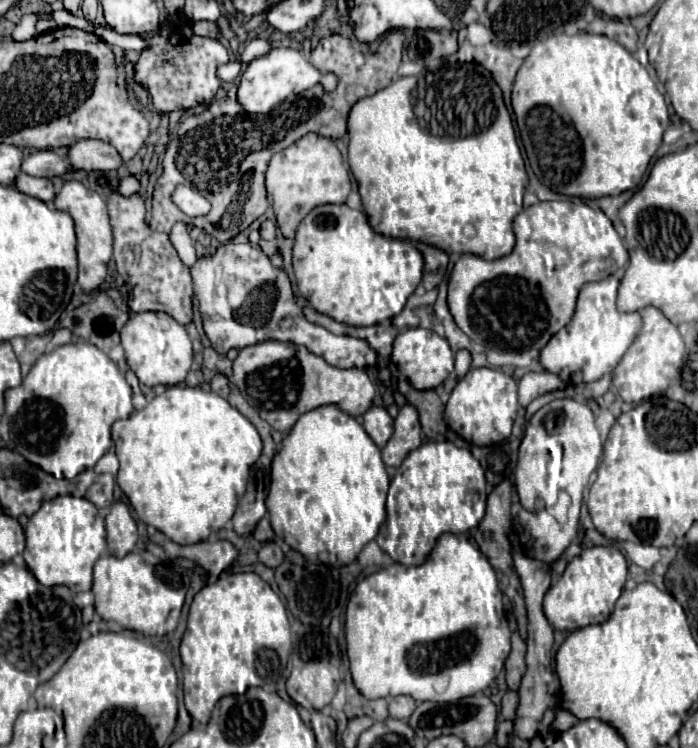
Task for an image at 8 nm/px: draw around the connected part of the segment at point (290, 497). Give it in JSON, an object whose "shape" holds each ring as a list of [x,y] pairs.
{"shape":[[[334,404],[310,410],[298,418],[290,434],[284,438],[280,452],[272,460],[272,482],[266,496],[272,530],[306,560],[318,562],[320,554],[328,552],[334,554],[342,566],[352,564],[360,550],[376,538],[386,520],[388,482],[380,450],[356,418],[344,414]]]}

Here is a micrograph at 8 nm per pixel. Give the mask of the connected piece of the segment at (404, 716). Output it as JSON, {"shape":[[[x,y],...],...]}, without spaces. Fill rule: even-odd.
{"shape":[[[396,696],[390,700],[390,716],[398,720],[408,720],[416,708],[416,702],[410,696]]]}

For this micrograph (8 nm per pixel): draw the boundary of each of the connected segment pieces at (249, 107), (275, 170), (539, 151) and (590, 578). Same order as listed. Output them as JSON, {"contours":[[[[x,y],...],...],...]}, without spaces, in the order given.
{"contours":[[[[272,48],[270,54],[256,58],[248,64],[238,86],[238,102],[250,114],[269,114],[290,94],[300,94],[314,88],[322,80],[322,74],[294,48]]],[[[306,134],[296,144],[290,144],[276,156],[272,156],[266,170],[266,188],[272,194],[272,206],[276,222],[286,238],[294,238],[302,218],[322,204],[344,204],[350,194],[350,174],[344,168],[344,160],[336,144],[320,134]]],[[[649,27],[646,40],[646,42],[650,42],[648,55],[640,46],[637,47],[636,52],[628,52],[624,46],[620,46],[620,44],[614,42],[614,40],[610,40],[608,36],[592,34],[584,29],[577,32],[576,36],[570,36],[570,34],[563,34],[560,28],[560,30],[556,30],[554,34],[550,34],[548,38],[538,38],[538,40],[533,43],[530,56],[524,60],[524,64],[520,66],[520,70],[518,70],[518,74],[516,74],[516,80],[514,80],[514,88],[512,88],[512,108],[514,108],[516,124],[518,124],[518,130],[520,130],[520,138],[522,138],[522,144],[524,144],[528,162],[530,162],[534,174],[538,176],[538,180],[540,180],[544,186],[548,186],[550,190],[554,190],[554,192],[558,192],[558,194],[566,194],[566,196],[602,198],[602,196],[616,196],[616,194],[620,194],[620,192],[624,192],[624,190],[636,188],[636,186],[642,182],[642,176],[644,176],[646,170],[648,170],[650,158],[652,158],[654,152],[658,150],[658,146],[660,146],[660,142],[662,142],[662,134],[664,134],[664,130],[666,130],[668,124],[670,124],[666,100],[664,100],[664,96],[658,92],[658,84],[656,83],[656,79],[658,77],[660,78],[660,72],[658,72],[658,70],[655,71],[656,62],[660,60],[660,40],[662,40],[662,34],[660,34],[660,32],[652,32],[652,28]]],[[[614,546],[584,548],[570,560],[564,574],[550,586],[544,598],[544,614],[552,628],[572,632],[590,624],[602,624],[614,610],[614,604],[626,582],[626,558]]]]}

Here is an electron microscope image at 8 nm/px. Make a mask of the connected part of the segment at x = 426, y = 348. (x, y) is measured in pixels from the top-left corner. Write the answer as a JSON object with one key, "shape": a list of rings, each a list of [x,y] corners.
{"shape":[[[408,328],[402,334],[398,334],[398,338],[394,340],[392,362],[398,366],[398,370],[410,380],[410,384],[416,390],[434,390],[454,370],[454,352],[450,350],[448,340],[438,336],[434,330]]]}

